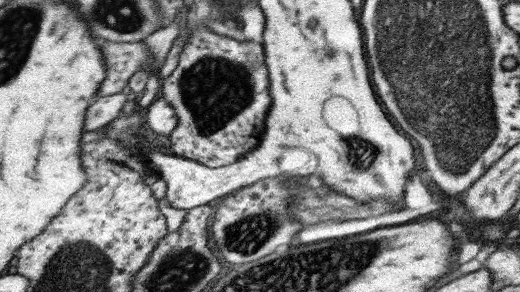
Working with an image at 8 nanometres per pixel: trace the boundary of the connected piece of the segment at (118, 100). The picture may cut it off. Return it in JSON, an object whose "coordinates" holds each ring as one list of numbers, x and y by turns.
{"coordinates":[[125,93,96,98,88,109,84,131,95,131,99,127,116,120,121,115,125,103,127,103,127,95]]}

